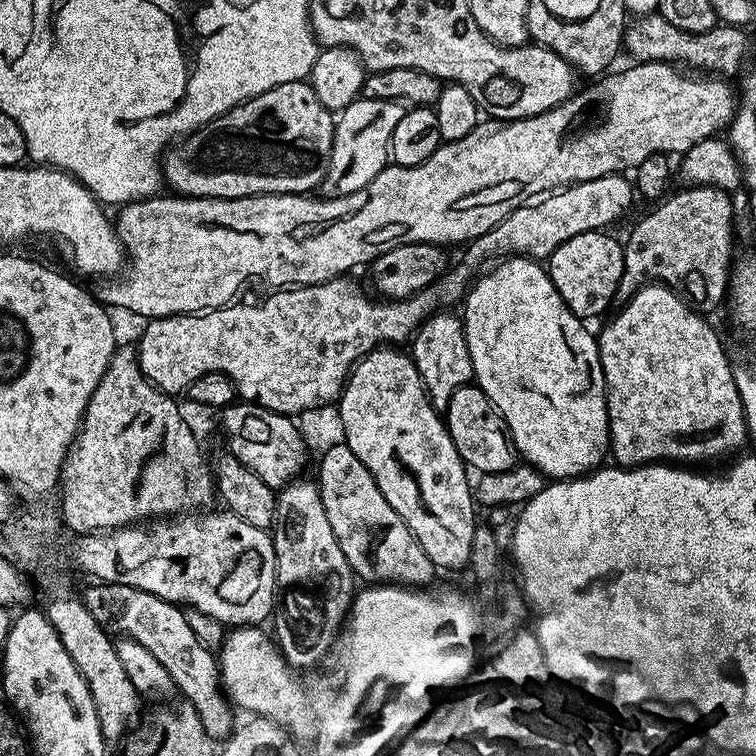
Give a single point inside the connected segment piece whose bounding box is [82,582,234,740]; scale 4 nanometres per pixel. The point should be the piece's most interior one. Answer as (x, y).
(160, 626)

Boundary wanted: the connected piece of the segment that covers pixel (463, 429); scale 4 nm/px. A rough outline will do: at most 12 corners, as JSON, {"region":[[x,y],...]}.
{"region":[[475,383],[448,400],[458,454],[477,473],[518,462],[504,415]]}

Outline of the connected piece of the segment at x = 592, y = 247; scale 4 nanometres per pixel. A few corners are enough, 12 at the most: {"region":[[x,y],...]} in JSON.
{"region":[[604,230],[562,242],[546,260],[585,322],[614,304],[624,245]]}

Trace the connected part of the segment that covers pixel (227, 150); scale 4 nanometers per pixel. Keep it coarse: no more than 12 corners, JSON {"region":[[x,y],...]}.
{"region":[[282,82],[169,144],[182,196],[308,194],[336,121]]}

